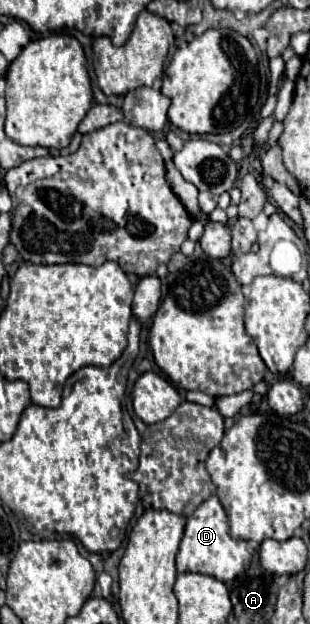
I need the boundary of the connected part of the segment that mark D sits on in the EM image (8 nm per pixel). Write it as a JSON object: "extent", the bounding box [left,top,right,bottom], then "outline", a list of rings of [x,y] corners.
{"extent":[177,494,251,582],"outline":[[[213,494],[203,504],[199,504],[197,510],[187,518],[185,534],[179,544],[179,552],[177,552],[177,570],[179,572],[201,572],[221,582],[229,582],[235,576],[243,574],[249,568],[249,562],[251,562],[251,554],[247,552],[247,542],[231,538],[229,518],[219,498]]]}

